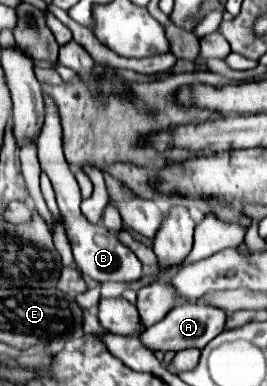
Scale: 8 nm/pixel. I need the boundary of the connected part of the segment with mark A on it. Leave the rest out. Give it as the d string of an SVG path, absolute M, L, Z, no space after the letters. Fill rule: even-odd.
M179 304L175 306L161 322L153 324L151 328L147 328L141 334L141 342L151 348L151 350L185 350L185 348L205 348L219 332L223 332L225 328L225 312L215 308L215 306L207 306L207 304Z

